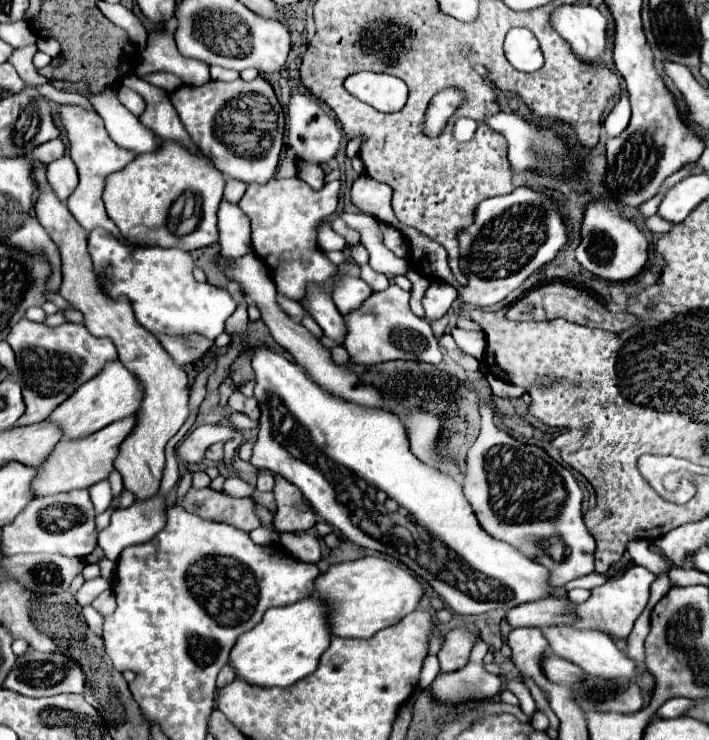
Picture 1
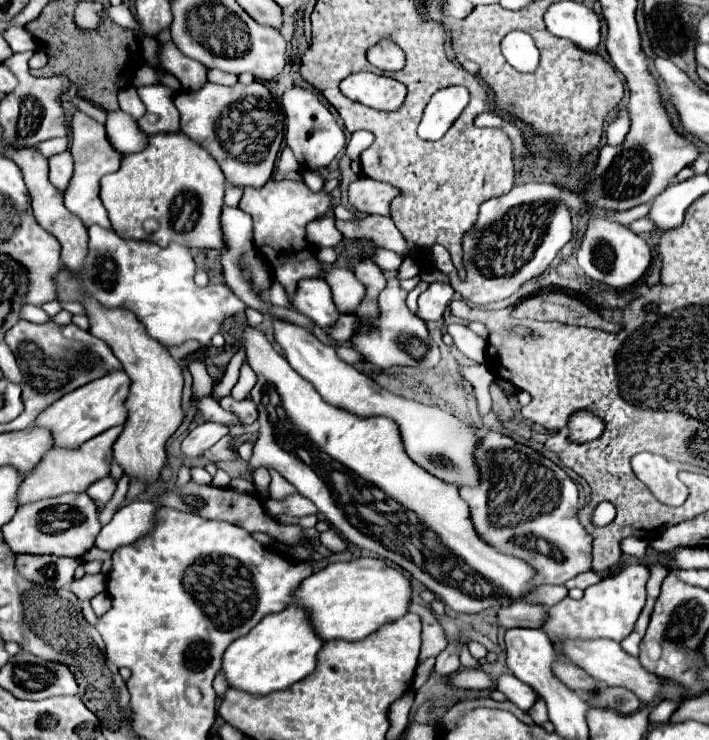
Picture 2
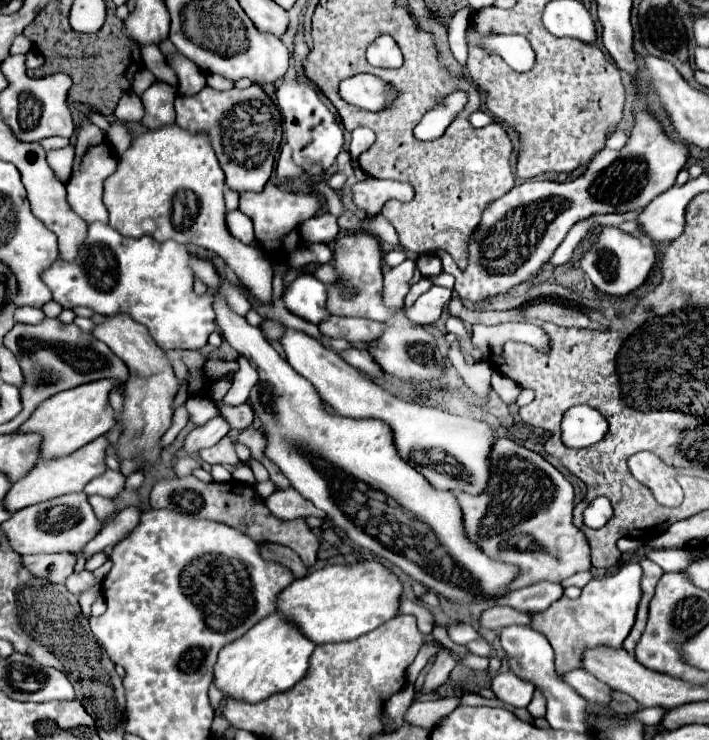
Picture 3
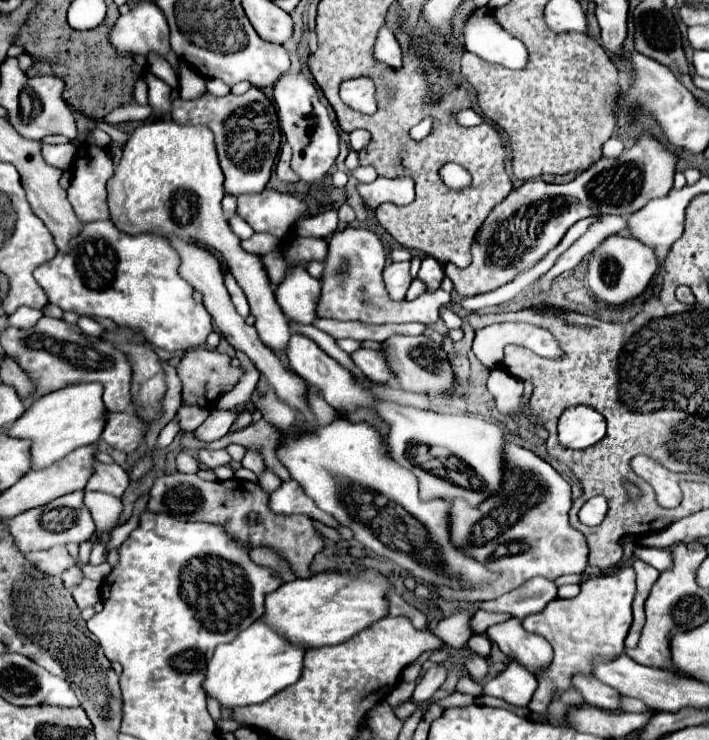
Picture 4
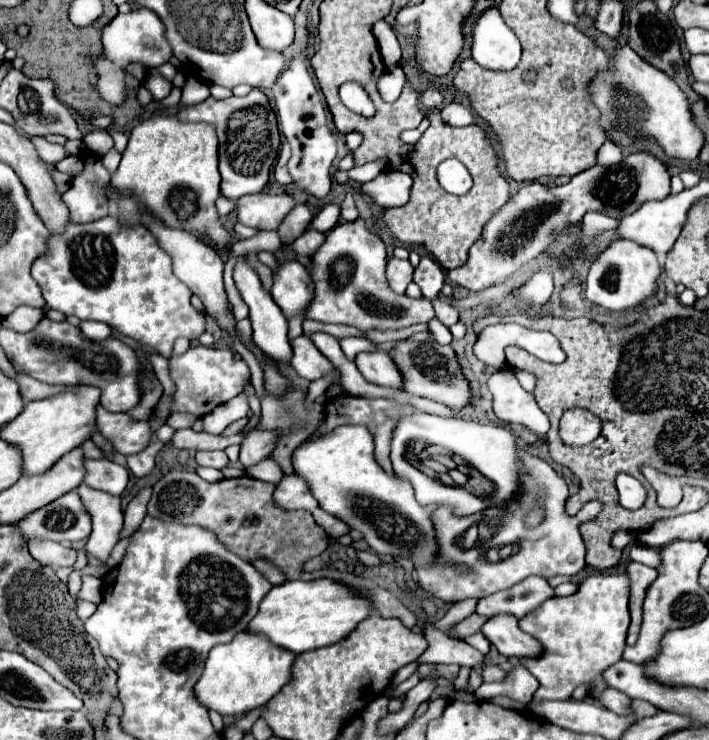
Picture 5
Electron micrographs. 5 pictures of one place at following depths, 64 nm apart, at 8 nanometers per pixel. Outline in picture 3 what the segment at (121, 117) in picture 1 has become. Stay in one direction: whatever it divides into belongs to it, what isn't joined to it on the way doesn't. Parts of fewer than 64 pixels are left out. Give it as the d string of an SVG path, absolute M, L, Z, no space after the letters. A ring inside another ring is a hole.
M114 122L114 124L110 126L110 132L106 134L106 138L108 138L112 150L114 150L118 156L120 156L122 152L126 152L126 148L128 148L128 144L130 144L128 130L126 130L122 124L118 124L118 122Z

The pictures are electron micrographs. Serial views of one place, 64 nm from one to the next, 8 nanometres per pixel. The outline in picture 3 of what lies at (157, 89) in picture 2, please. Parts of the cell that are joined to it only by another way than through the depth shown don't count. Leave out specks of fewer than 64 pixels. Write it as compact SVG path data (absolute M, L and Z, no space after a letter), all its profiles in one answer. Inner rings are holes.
M154 82L142 96L146 116L142 118L142 124L146 128L158 128L164 124L174 124L174 98L176 88L166 82Z

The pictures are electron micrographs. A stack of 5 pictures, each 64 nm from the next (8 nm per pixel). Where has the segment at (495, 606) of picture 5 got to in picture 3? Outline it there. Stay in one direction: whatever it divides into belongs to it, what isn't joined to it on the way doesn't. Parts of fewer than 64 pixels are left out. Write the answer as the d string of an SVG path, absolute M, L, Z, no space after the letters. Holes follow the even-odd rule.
M536 582L530 584L522 590L514 590L508 592L508 596L500 598L496 602L496 606L510 606L518 612L526 612L526 614L534 614L540 610L546 610L552 602L556 602L558 598L562 598L562 586L560 584L552 584L552 582Z

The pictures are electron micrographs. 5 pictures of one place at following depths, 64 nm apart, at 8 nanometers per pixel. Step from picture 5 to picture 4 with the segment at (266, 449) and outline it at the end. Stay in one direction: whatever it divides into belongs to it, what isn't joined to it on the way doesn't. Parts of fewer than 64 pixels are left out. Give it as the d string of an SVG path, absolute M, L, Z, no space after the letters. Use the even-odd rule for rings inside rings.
M248 448L246 454L244 454L244 458L242 458L242 466L248 468L248 470L252 470L254 474L260 474L262 468L264 468L264 460L262 460L260 450L256 450L256 448Z

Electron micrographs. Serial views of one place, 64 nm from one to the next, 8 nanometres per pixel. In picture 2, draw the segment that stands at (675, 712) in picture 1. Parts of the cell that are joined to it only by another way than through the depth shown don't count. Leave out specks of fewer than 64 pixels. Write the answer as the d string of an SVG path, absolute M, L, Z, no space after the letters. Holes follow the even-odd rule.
M660 702L658 706L654 706L652 710L650 710L650 716L648 716L648 720L652 722L652 724L664 724L664 722L668 722L668 718L672 716L672 712L678 708L678 704L672 704L672 702Z

